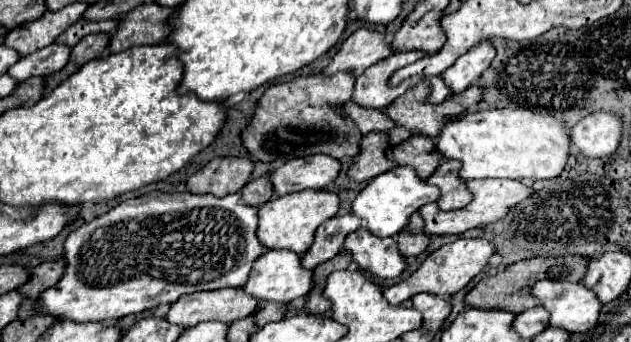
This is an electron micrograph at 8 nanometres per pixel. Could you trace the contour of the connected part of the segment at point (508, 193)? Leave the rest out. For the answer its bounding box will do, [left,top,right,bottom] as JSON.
[420,179,534,235]

